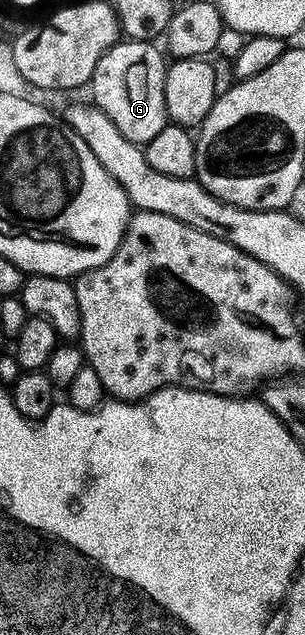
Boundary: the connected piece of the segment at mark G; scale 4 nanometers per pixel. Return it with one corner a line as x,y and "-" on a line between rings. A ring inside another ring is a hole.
119,40
112,49
104,52
104,56
100,56
100,64
96,64
94,77
88,83
88,90
94,93
93,105
99,106
108,120
128,136
128,140
139,144
152,140
152,136
168,124
164,104
168,62
163,51
159,50
150,40

